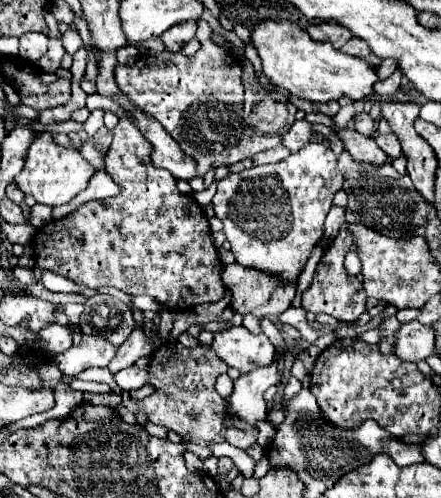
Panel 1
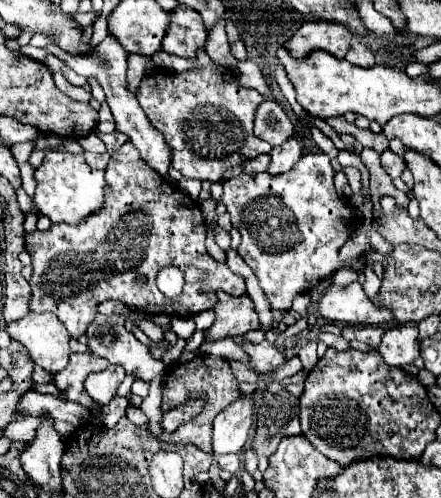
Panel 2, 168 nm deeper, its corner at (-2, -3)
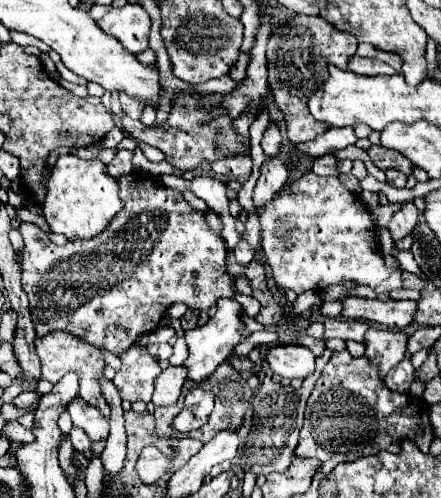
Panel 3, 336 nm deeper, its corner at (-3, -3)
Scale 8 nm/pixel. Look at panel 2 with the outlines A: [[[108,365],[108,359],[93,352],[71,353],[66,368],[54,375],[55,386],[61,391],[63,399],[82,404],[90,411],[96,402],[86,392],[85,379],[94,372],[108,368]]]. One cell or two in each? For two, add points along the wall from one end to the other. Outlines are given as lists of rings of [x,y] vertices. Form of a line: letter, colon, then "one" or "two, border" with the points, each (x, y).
A: one

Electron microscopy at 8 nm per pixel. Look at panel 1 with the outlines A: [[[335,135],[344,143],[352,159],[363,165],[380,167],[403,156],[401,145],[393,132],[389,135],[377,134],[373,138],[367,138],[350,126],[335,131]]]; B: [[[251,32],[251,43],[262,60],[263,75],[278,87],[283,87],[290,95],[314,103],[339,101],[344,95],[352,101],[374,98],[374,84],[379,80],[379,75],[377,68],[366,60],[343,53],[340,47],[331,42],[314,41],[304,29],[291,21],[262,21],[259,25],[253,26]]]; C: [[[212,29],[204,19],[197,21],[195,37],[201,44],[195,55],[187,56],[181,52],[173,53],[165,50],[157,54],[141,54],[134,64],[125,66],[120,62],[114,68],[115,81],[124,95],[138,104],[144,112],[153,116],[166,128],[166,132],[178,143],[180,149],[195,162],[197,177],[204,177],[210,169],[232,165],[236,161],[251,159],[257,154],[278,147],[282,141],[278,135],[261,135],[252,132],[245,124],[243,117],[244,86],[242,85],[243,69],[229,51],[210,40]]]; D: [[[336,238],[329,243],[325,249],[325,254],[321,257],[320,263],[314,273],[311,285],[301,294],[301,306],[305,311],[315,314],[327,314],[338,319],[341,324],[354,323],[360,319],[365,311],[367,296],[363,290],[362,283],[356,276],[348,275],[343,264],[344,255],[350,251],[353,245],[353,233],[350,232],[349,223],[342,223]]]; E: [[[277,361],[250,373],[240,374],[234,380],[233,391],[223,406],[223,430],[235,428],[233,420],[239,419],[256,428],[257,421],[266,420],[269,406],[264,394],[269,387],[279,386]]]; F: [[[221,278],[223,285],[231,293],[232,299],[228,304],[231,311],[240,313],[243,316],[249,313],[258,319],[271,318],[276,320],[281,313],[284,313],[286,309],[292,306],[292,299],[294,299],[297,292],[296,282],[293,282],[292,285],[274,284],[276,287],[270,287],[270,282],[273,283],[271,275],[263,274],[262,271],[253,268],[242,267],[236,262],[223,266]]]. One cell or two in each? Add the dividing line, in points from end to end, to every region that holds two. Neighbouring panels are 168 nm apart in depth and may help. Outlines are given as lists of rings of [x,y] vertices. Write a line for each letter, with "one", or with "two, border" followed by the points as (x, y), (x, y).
A: two, border (374, 137), (375, 143), (389, 160)
B: one
C: one
D: one
E: one
F: one

